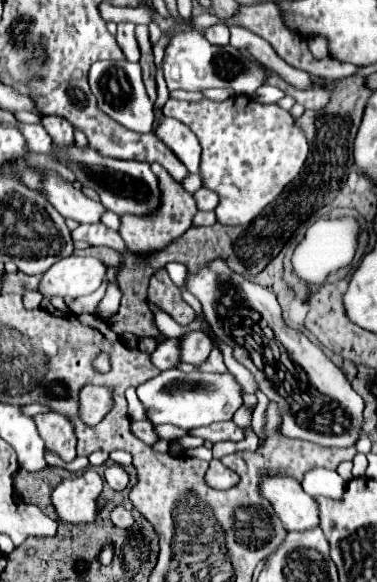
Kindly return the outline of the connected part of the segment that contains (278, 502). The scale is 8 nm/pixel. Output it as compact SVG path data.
M265 475L259 491L263 499L273 503L273 511L277 511L287 531L305 531L319 525L317 503L301 489L297 479L289 479L287 475Z

